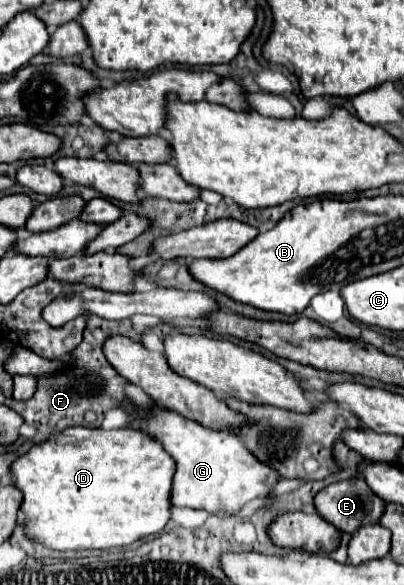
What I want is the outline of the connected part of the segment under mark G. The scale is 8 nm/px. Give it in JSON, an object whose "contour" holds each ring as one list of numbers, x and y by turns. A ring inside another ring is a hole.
{"contour":[[125,399,121,409,131,415,131,429,139,429,153,439,157,439,163,449,175,459,177,471,171,487,171,503,175,507,193,507,205,509,209,513,227,511,237,515,249,499,267,497,271,493,271,485,279,481,277,471,259,463,241,443,241,439,229,431,219,431,211,427,203,427,197,421,189,421,175,411,153,405,151,411,139,417,139,409,133,401]]}

